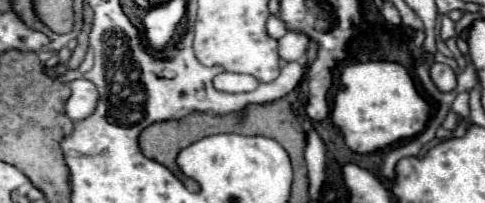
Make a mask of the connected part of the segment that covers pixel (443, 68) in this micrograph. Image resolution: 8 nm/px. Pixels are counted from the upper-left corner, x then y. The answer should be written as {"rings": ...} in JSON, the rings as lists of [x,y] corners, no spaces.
{"rings":[[[434,62],[430,68],[430,78],[440,92],[450,92],[456,87],[456,74],[450,66]]]}

